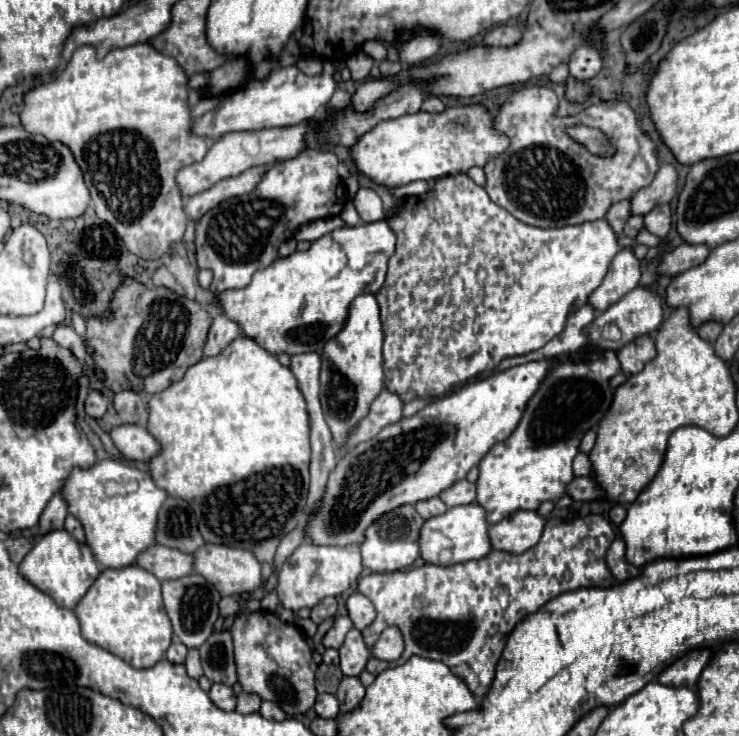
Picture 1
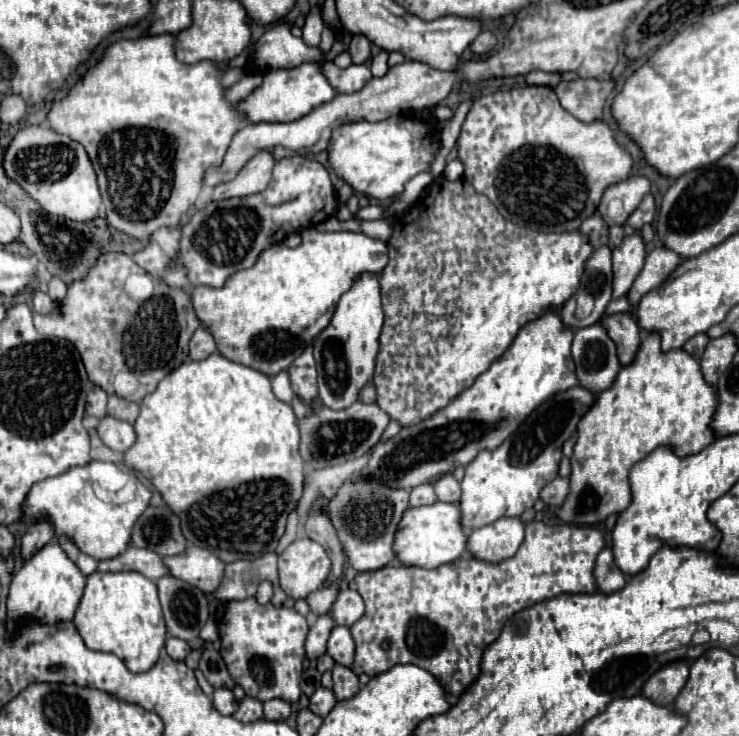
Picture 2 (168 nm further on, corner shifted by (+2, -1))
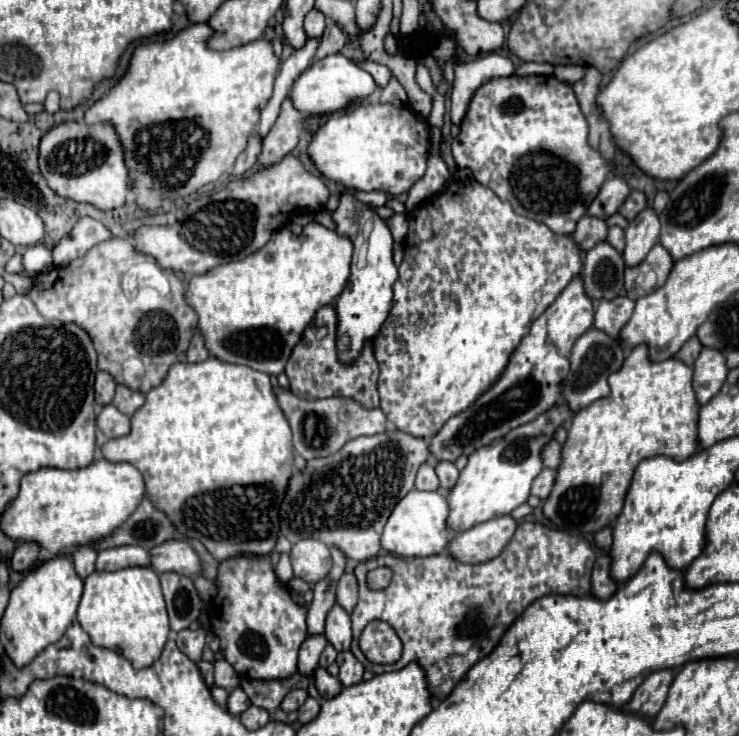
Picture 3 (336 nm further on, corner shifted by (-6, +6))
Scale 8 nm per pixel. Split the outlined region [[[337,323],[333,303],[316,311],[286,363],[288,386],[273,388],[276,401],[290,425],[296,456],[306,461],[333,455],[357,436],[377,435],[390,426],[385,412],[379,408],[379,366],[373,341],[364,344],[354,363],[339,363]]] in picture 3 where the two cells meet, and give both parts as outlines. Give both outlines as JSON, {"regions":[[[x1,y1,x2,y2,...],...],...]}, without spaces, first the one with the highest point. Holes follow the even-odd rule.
{"regions":[[[333,303,316,311,312,322,306,326,300,342,290,353,290,359,285,366,288,387,298,398,316,400,330,397,345,397,357,401,363,408,379,407,377,381,379,366,373,350,373,341,364,344,360,356,354,363,339,363,336,346,337,312]],[[289,387,273,388,276,401,284,412,290,431,292,445,298,458,306,461,321,459,341,451,341,448,357,439,357,436,372,436,386,431,390,424,381,408,363,408,357,401,345,397,330,397,316,400,303,400,295,396]]]}

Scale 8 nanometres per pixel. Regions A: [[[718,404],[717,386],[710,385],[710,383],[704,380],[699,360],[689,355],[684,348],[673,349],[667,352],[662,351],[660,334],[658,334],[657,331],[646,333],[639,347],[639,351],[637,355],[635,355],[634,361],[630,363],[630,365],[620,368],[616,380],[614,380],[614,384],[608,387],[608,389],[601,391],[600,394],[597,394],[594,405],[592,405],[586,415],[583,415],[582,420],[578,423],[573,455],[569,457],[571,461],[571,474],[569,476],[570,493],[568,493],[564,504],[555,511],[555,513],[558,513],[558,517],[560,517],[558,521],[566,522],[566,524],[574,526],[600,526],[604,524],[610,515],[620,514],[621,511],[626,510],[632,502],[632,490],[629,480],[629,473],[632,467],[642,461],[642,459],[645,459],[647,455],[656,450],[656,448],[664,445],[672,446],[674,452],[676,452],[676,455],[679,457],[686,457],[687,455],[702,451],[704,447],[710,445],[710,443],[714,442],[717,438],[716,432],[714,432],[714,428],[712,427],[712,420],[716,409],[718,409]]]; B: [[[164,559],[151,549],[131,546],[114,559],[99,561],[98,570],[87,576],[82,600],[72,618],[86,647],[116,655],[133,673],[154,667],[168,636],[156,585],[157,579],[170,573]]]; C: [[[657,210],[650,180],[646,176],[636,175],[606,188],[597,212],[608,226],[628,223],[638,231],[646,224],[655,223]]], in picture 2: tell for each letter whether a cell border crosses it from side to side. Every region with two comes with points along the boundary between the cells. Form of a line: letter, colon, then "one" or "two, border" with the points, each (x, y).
A: one
B: two, border (98, 570), (135, 570), (155, 582)
C: two, border (650, 194), (647, 194), (640, 201), (626, 222)

